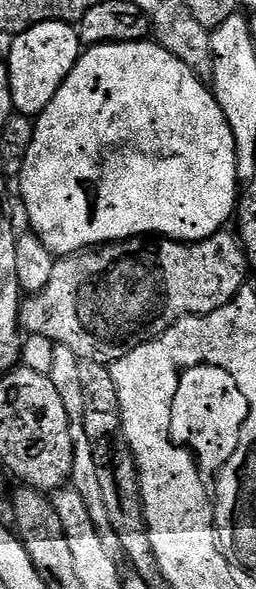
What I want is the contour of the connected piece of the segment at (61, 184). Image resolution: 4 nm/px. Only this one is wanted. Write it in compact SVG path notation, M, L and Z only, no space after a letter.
M153 39L94 45L82 52L71 75L67 75L63 87L55 91L55 99L51 99L41 116L36 118L31 147L25 156L19 180L21 201L25 204L26 215L29 216L28 228L43 243L43 247L47 247L47 251L51 251L58 258L70 257L83 249L109 245L112 241L128 241L130 237L156 235L170 241L202 241L222 232L228 226L225 225L228 221L230 224L239 200L235 139L216 97L213 96L212 88L202 78L194 75L187 63L175 59L171 51L167 51Z

